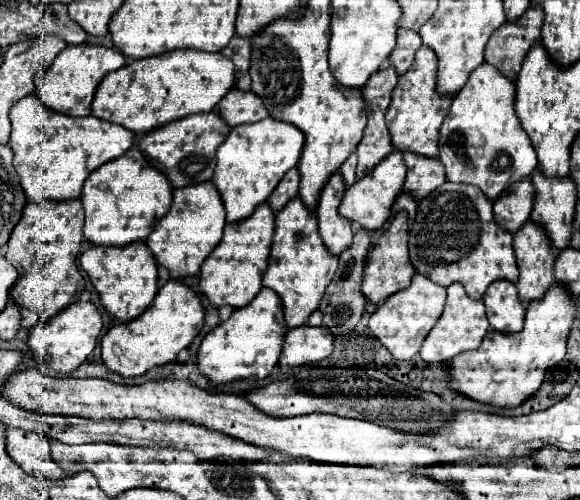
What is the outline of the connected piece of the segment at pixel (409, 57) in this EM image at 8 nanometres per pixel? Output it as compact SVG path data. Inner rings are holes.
M399 29L397 31L397 45L391 53L391 65L397 69L399 75L403 75L415 61L415 53L421 47L419 33L411 29Z

